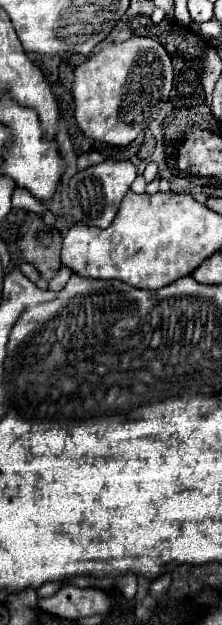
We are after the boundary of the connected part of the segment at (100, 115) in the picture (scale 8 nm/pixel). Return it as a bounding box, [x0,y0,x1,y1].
[71,38,171,146]

